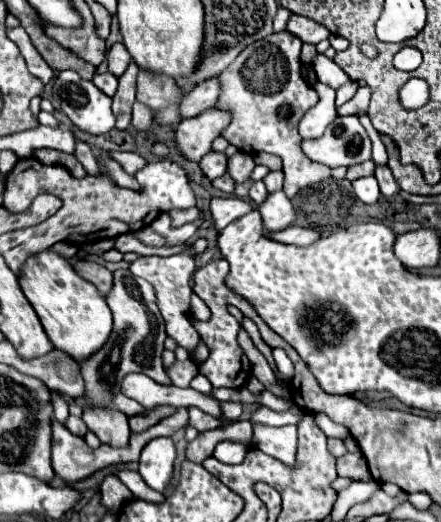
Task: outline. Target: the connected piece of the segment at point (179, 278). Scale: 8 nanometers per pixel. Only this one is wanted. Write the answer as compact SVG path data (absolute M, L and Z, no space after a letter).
M182 252L182 254L168 256L168 258L162 258L162 256L142 256L142 258L138 258L136 262L130 264L130 272L134 276L140 276L140 278L148 280L154 286L156 304L158 304L158 310L160 310L164 322L166 322L168 336L174 338L182 348L186 348L192 360L194 360L196 348L200 344L198 332L188 322L188 314L190 314L190 294L192 294L190 278L192 278L194 270L196 270L194 252Z

